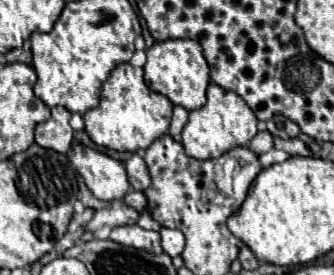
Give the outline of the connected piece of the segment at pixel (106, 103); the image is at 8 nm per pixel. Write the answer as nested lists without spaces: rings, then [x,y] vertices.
[[[129,63],[117,65],[109,79],[101,87],[101,101],[97,107],[89,109],[85,119],[85,131],[93,139],[93,143],[115,149],[115,151],[143,151],[155,139],[169,131],[173,103],[155,91],[151,91],[143,81],[143,69],[133,67]]]

